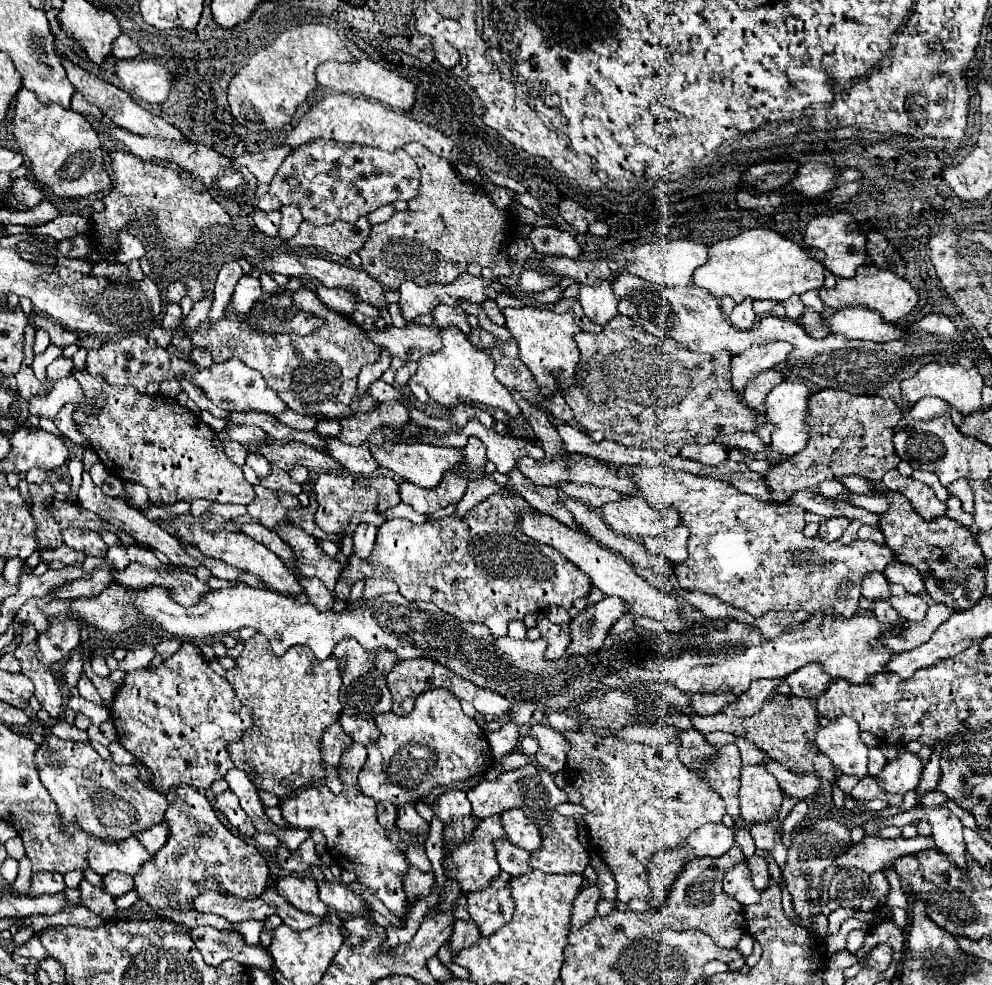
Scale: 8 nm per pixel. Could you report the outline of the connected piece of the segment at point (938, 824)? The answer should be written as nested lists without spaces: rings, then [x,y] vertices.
[[[916,806],[908,811],[889,818],[869,819],[866,813],[866,823],[863,825],[864,836],[872,836],[876,831],[886,827],[885,824],[912,824],[913,821],[926,818],[932,826],[932,836],[936,848],[948,854],[950,862],[958,864],[960,868],[966,864],[966,846],[962,838],[962,824],[960,820],[946,808],[946,806]]]

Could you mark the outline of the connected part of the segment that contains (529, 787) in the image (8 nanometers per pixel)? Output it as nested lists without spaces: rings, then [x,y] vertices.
[[[526,764],[518,770],[504,772],[494,782],[482,780],[474,788],[470,788],[466,796],[472,804],[472,812],[476,818],[488,818],[510,808],[520,808],[534,824],[538,824],[542,832],[542,846],[532,852],[532,860],[530,860],[532,868],[538,868],[546,874],[570,874],[570,872],[582,874],[590,864],[588,850],[578,840],[578,828],[574,820],[564,818],[556,812],[556,804],[566,802],[566,794],[554,784],[554,776],[538,768],[536,764]]]

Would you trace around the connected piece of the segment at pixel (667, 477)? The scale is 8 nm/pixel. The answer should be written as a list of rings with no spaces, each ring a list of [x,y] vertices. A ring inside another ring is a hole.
[[[630,466],[630,474],[634,474],[640,496],[650,506],[676,508],[686,528],[690,530],[688,558],[674,566],[678,584],[688,592],[710,594],[734,608],[752,614],[754,618],[760,618],[768,612],[792,614],[796,610],[806,610],[808,614],[834,612],[842,616],[854,616],[859,609],[862,576],[874,570],[884,572],[886,566],[896,560],[894,552],[886,544],[876,544],[870,540],[854,540],[854,544],[842,546],[838,540],[824,542],[820,536],[806,538],[802,534],[806,524],[802,508],[762,502],[750,494],[738,492],[728,482],[720,482],[710,476],[696,476],[666,466]]]

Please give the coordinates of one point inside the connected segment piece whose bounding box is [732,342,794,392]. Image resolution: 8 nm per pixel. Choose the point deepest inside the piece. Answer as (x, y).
(758, 357)

